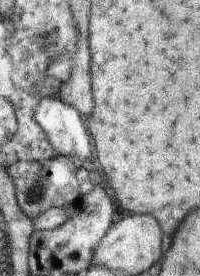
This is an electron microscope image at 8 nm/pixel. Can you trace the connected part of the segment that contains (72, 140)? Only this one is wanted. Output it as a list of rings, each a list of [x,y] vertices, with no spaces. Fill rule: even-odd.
[[[58,96],[44,97],[35,119],[58,155],[75,158],[80,165],[89,163],[91,138],[83,124],[85,118],[75,108],[60,101]]]

